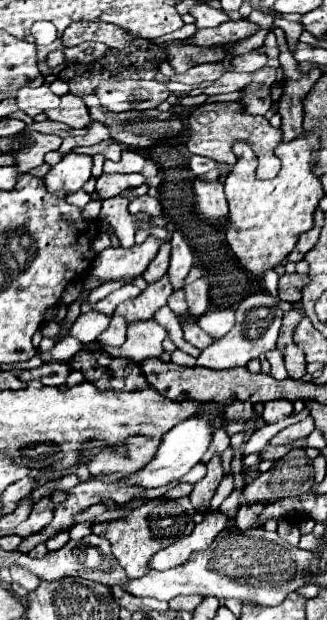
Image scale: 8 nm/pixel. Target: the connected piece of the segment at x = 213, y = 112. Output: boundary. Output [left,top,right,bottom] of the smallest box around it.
[187,102,281,179]

